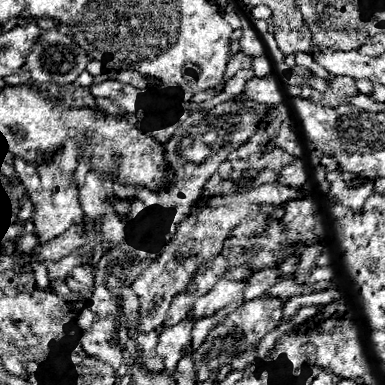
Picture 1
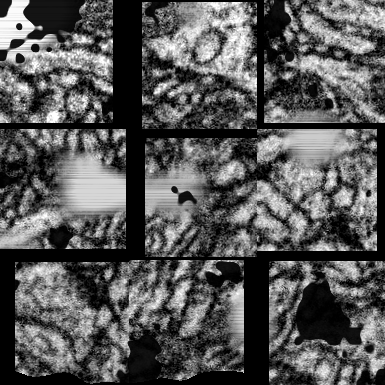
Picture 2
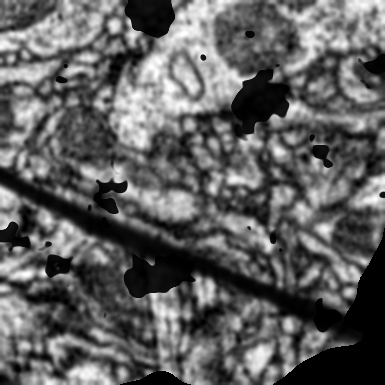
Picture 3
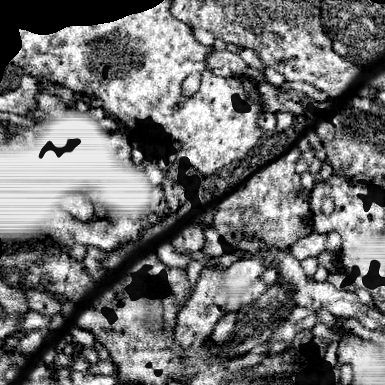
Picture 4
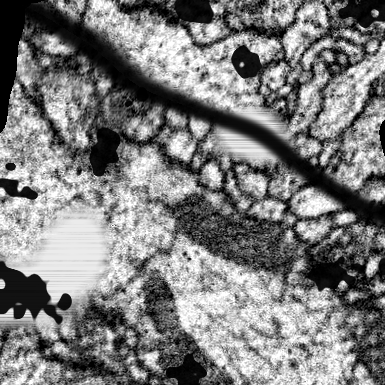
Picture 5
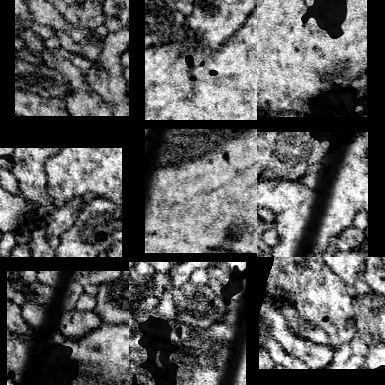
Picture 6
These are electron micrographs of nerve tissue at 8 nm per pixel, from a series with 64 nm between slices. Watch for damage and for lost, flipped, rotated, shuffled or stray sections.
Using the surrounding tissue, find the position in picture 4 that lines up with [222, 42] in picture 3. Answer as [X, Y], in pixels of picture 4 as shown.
[148, 64]

